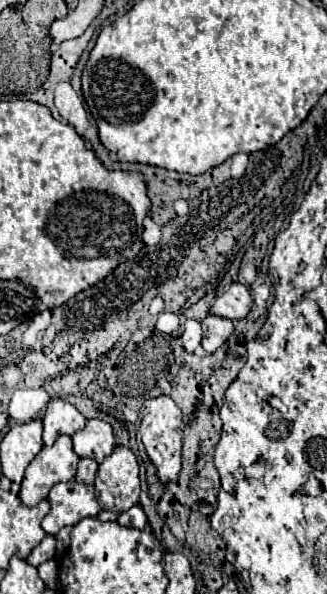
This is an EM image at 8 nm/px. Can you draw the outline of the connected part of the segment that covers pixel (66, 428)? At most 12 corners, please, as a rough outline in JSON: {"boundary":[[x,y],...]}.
{"boundary":[[51,399],[43,417],[43,443],[85,427],[81,411]]}

